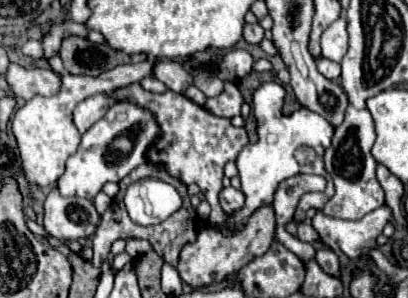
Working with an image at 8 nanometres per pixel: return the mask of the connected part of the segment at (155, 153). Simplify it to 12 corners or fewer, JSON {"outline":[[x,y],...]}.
{"outline":[[114,90],[156,116],[148,162],[198,184],[214,224],[222,168],[248,144],[230,118],[172,90]]}

